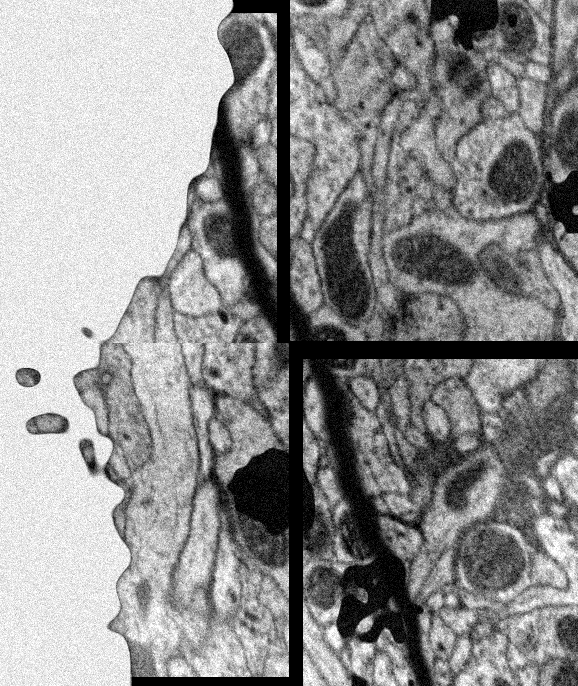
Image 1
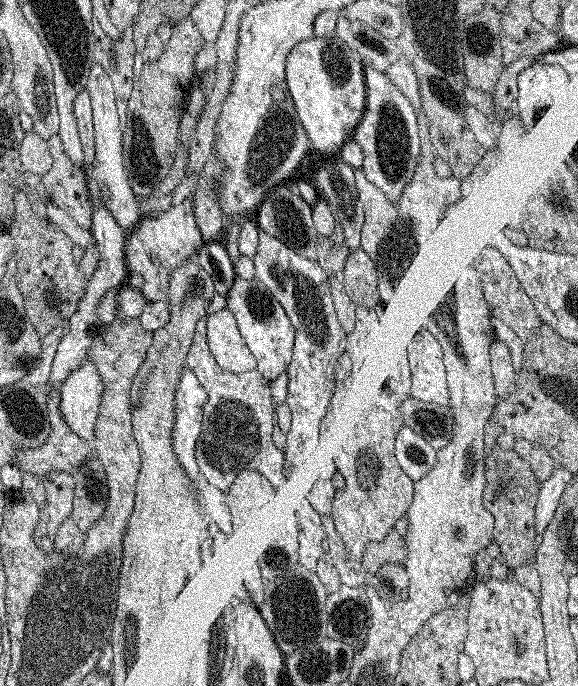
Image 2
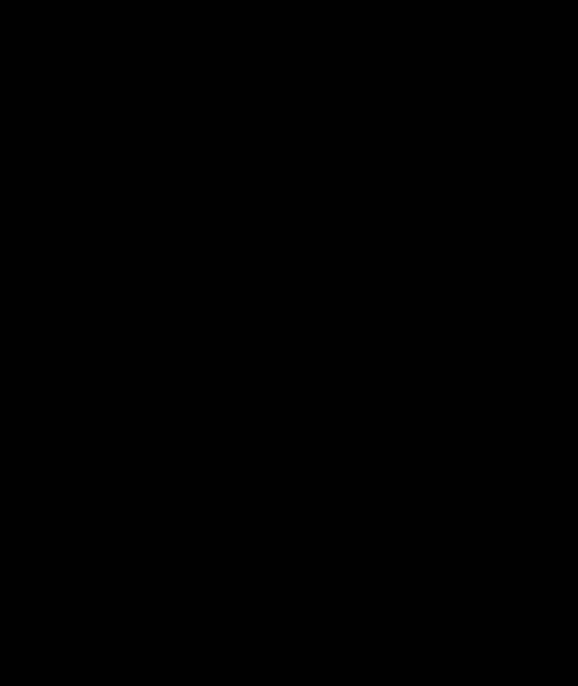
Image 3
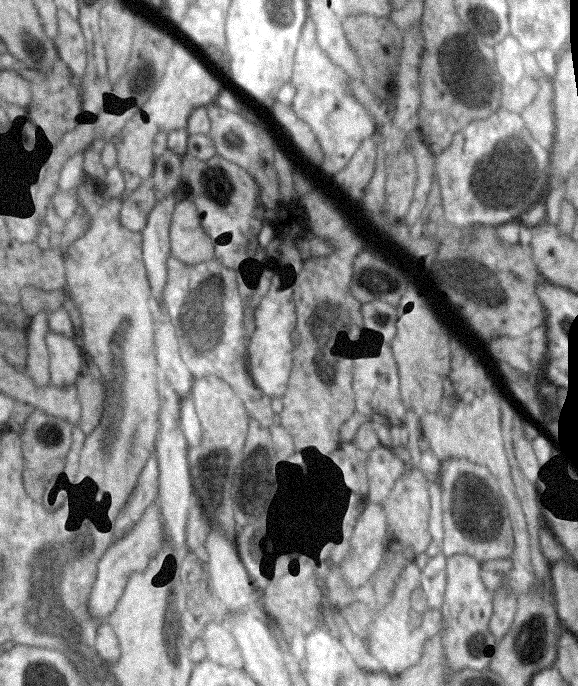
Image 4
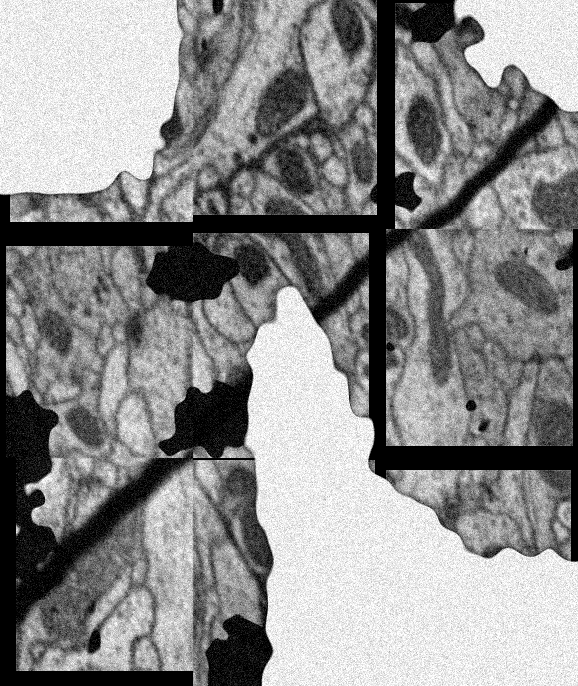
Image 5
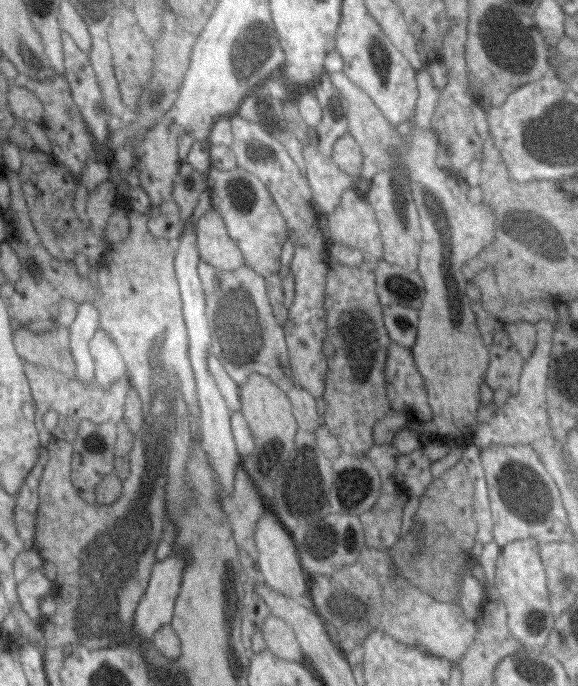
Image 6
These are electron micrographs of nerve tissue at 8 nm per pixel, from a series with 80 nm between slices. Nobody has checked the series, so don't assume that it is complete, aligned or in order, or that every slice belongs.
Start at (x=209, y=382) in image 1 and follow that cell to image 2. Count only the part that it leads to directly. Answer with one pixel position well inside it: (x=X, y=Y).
(x=239, y=430)

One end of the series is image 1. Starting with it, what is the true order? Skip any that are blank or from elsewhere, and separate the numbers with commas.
1, 4, 6, 5, 2

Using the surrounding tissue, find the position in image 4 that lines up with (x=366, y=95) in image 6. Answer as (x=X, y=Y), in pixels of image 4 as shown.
(x=315, y=128)

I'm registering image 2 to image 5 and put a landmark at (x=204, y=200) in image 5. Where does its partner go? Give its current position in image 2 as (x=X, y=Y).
(x=206, y=254)

